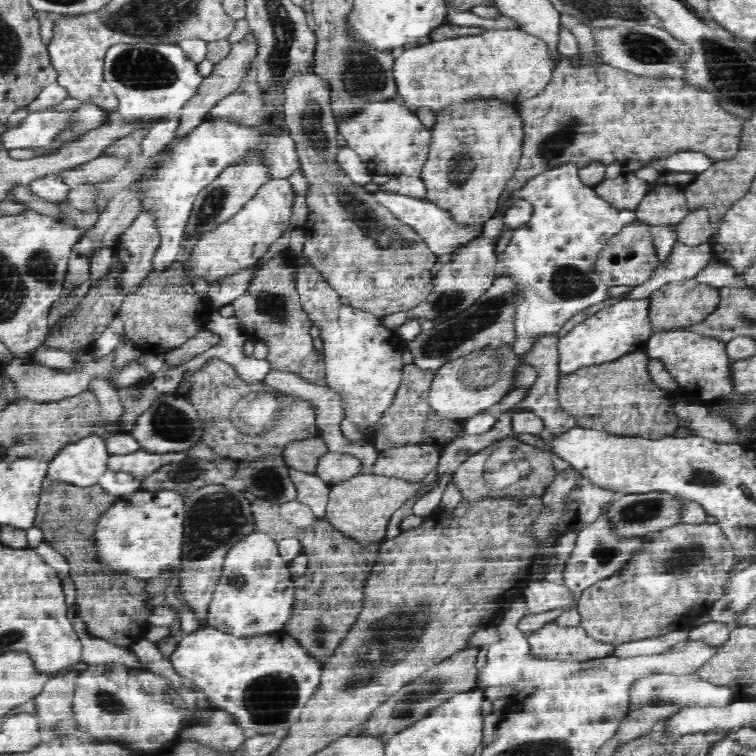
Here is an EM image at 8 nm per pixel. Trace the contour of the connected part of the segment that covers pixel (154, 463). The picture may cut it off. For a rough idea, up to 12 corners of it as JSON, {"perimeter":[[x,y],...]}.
{"perimeter":[[184,451],[109,453],[107,468],[142,481]]}

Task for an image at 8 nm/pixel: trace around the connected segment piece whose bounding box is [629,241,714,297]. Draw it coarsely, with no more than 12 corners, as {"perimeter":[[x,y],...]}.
{"perimeter":[[674,242],[649,279],[629,296],[650,297],[673,280],[696,276],[713,257],[710,242]]}

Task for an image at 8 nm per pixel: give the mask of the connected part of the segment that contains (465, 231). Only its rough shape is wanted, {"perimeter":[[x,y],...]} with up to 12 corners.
{"perimeter":[[380,192],[377,202],[412,226],[437,255],[484,229],[426,197]]}

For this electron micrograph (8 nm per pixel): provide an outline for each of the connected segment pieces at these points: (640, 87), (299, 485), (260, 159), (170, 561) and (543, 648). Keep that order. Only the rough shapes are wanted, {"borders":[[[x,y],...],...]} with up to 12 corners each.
{"borders":[[[562,58],[519,105],[493,216],[566,164],[739,151],[743,122],[683,77]],[[290,468],[296,501],[324,518],[333,484]],[[210,117],[148,157],[130,187],[178,258],[200,192],[251,159],[304,173],[283,120]],[[140,490],[98,524],[102,560],[152,578],[181,556],[183,496]],[[545,622],[528,636],[537,656],[584,661],[616,646],[582,625]]]}

